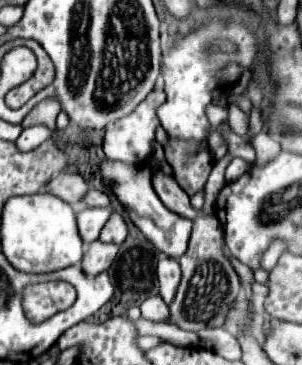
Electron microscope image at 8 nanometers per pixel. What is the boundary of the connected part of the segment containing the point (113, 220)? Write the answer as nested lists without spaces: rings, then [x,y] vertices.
[[[112,214],[108,218],[108,224],[104,224],[104,232],[100,232],[100,240],[112,242],[112,244],[122,244],[126,234],[128,234],[128,228],[126,228],[124,218],[120,214]]]

